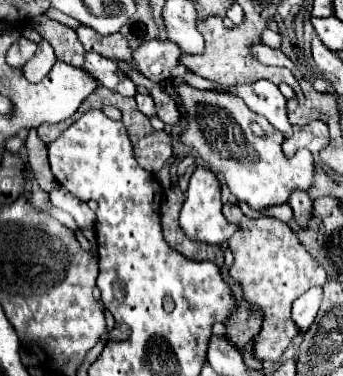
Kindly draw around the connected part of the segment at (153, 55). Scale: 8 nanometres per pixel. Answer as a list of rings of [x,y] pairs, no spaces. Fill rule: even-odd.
[[[154,39],[134,49],[132,61],[144,77],[148,77],[154,83],[160,83],[166,77],[170,77],[170,69],[178,65],[180,53],[180,47],[172,41]]]

